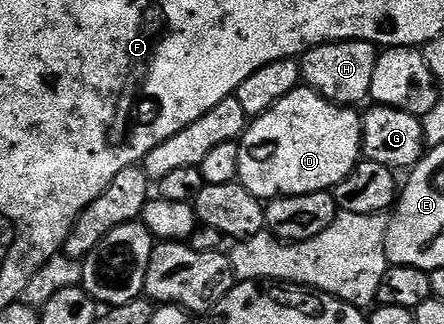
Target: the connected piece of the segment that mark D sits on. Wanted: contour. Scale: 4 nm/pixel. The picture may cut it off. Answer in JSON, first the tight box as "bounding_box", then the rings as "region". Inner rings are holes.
{"bounding_box":[238,88,362,200],"region":[[[297,88],[282,96],[274,108],[265,114],[251,119],[244,137],[239,139],[240,155],[238,181],[246,187],[254,197],[261,200],[282,198],[285,194],[313,194],[319,190],[331,191],[361,161],[362,128],[361,115],[353,107],[339,106],[326,100],[318,92],[307,88]]]}

